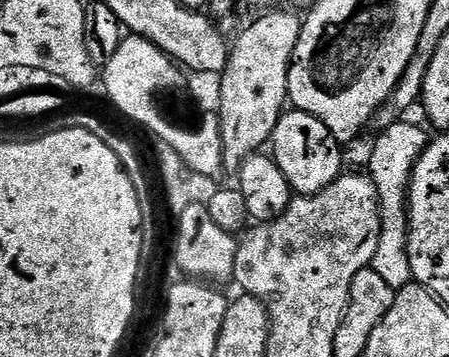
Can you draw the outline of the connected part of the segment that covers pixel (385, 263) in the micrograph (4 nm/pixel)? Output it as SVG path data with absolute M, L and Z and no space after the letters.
M400 120L389 124L389 128L378 131L371 146L371 155L367 158L366 173L373 180L379 197L379 215L381 216L381 236L377 240L377 252L373 256L370 269L383 277L389 288L396 292L404 286L412 285L411 265L407 255L407 192L411 184L411 173L417 160L425 152L429 141L421 127L411 120Z

